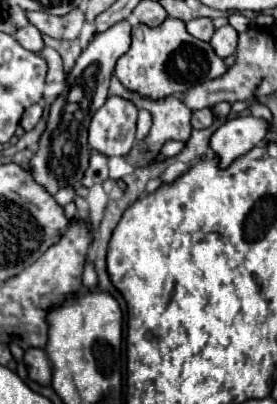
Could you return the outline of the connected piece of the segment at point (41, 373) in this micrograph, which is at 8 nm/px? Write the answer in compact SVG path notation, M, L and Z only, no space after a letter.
M29 348L25 352L25 366L27 366L27 372L29 372L29 378L43 384L43 386L49 386L51 384L51 364L45 356L43 350L35 350L35 348Z

